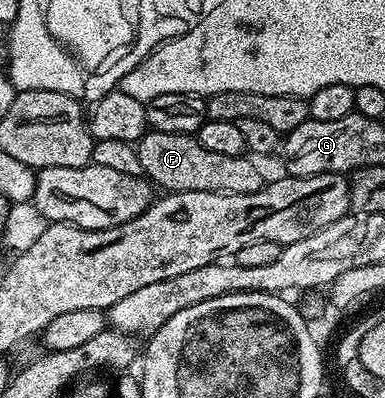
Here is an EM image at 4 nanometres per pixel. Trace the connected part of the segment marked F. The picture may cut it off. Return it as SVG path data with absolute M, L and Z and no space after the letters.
M153 129L144 134L139 141L135 142L138 151L138 163L142 163L142 174L152 182L153 186L169 193L178 191L210 191L211 193L237 193L246 195L258 191L266 183L266 177L260 174L260 169L255 165L257 162L251 156L245 155L221 155L215 151L209 151L202 147L202 143L190 133L171 133L170 131L158 131Z

